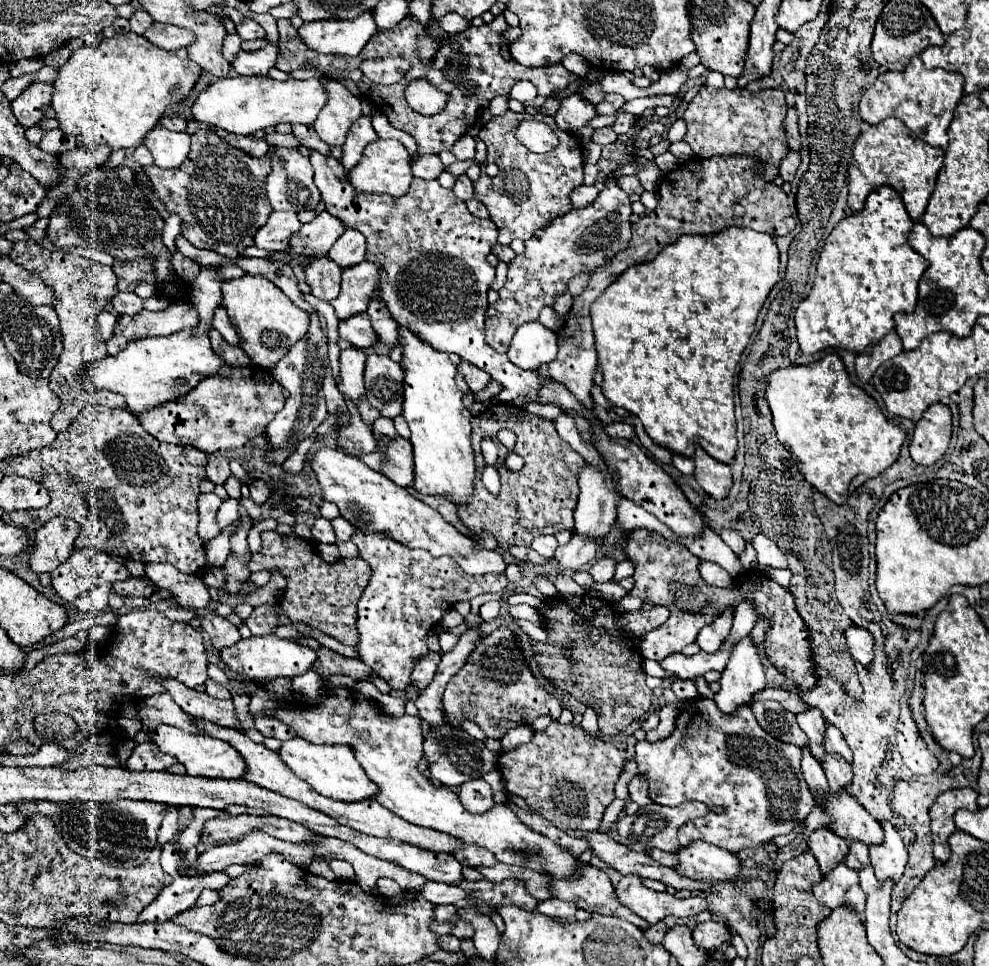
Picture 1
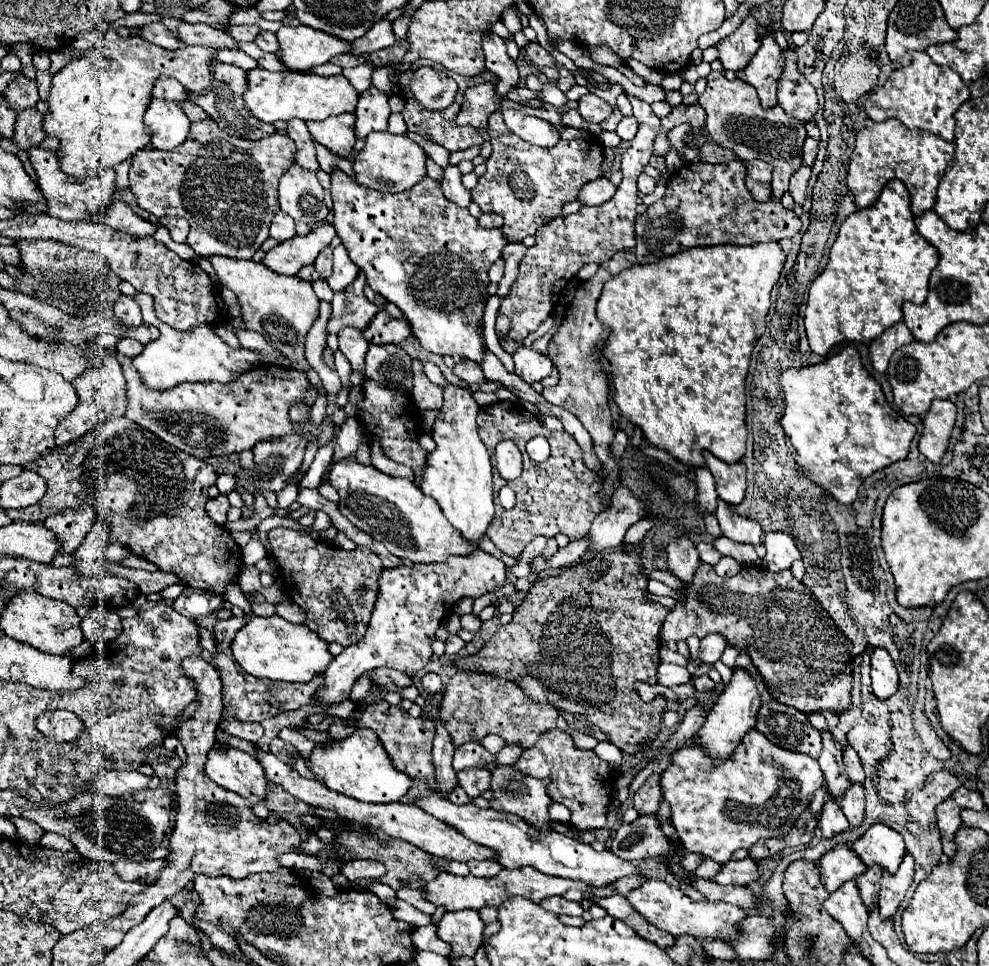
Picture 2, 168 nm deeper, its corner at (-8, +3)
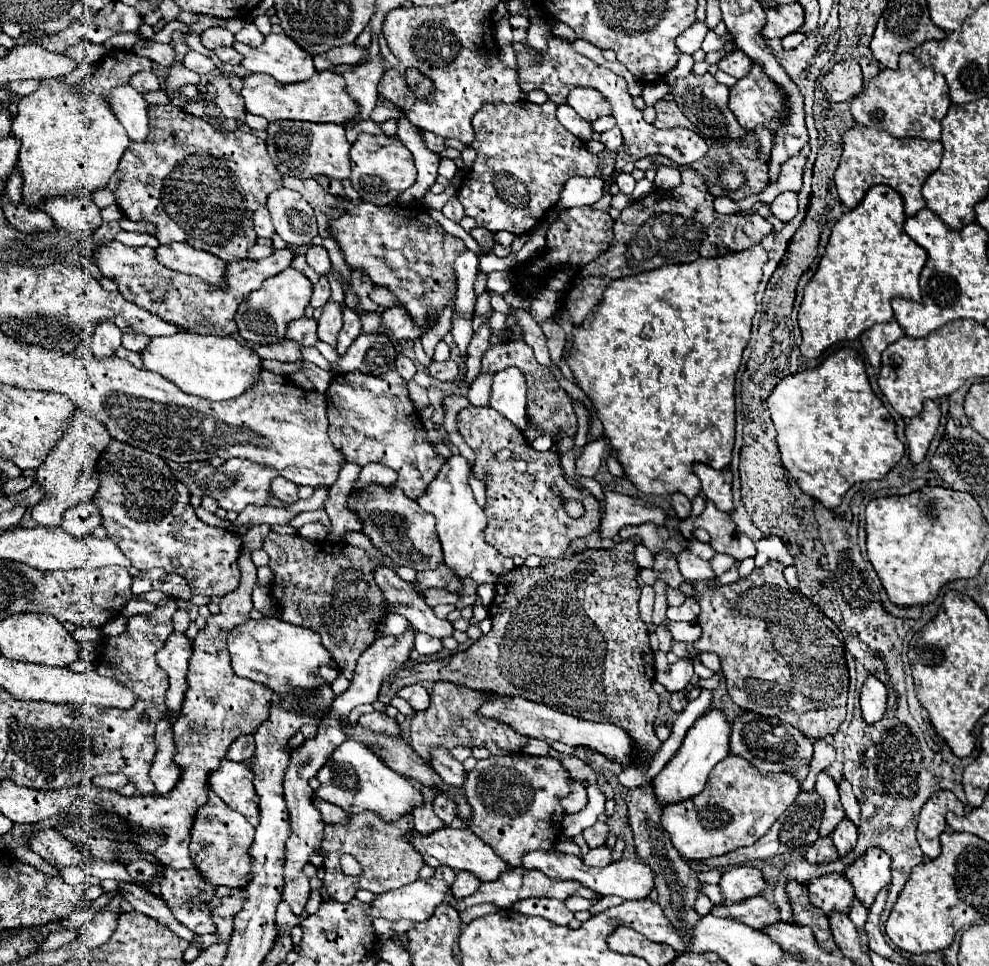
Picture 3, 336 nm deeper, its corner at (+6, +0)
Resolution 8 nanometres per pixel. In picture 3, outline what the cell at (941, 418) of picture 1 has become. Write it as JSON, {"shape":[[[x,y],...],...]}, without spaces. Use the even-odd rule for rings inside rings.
{"shape":[[[926,400],[922,412],[906,422],[904,434],[908,440],[908,456],[914,464],[920,464],[928,452],[928,446],[936,434],[940,422],[940,408],[936,402]]]}

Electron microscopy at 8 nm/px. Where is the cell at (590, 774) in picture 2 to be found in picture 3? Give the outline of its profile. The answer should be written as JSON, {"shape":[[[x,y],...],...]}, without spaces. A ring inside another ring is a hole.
{"shape":[[[576,780],[570,782],[572,784],[572,792],[562,798],[562,806],[566,810],[566,814],[574,814],[574,812],[580,812],[584,810],[584,806],[588,804],[588,796],[586,796],[586,788],[582,784],[578,784]]]}

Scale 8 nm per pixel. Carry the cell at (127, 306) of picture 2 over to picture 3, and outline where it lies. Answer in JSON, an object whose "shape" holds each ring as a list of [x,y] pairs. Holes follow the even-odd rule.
{"shape":[[[114,322],[98,324],[92,340],[92,356],[94,358],[114,356],[114,350],[120,346],[120,338],[122,338],[122,332]]]}

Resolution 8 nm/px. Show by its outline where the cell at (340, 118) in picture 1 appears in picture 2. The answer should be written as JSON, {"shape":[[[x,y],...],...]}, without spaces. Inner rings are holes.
{"shape":[[[342,113],[324,121],[310,121],[308,131],[316,143],[322,143],[332,153],[350,157],[350,151],[356,143],[354,137],[354,113]]]}

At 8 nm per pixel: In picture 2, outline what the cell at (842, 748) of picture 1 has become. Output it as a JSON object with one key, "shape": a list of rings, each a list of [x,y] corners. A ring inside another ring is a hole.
{"shape":[[[850,745],[844,747],[844,765],[846,765],[848,779],[852,783],[864,783],[864,771],[862,771],[860,757],[858,757],[858,753]]]}

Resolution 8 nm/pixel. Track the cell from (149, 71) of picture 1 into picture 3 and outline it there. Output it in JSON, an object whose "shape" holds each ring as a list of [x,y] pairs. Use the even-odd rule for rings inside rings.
{"shape":[[[112,50],[100,60],[88,96],[80,94],[80,84],[66,86],[54,78],[42,80],[28,96],[16,96],[18,112],[12,116],[12,136],[20,140],[16,166],[24,182],[22,204],[32,210],[46,198],[66,194],[92,196],[108,186],[122,154],[130,146],[130,138],[114,118],[106,94],[114,86],[128,84],[130,76],[142,70],[152,70],[148,58],[136,56],[134,52]]]}

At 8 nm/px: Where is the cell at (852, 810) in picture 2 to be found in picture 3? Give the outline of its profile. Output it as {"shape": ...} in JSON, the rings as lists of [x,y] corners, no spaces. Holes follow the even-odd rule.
{"shape":[[[842,820],[832,834],[834,846],[840,856],[846,856],[856,846],[856,838],[858,838],[858,830],[850,820]]]}

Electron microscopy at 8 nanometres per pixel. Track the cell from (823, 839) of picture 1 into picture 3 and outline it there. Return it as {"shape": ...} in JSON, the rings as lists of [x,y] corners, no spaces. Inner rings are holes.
{"shape":[[[828,874],[814,878],[808,884],[808,894],[810,894],[810,904],[826,912],[826,916],[834,912],[848,914],[854,900],[854,888],[842,874]]]}

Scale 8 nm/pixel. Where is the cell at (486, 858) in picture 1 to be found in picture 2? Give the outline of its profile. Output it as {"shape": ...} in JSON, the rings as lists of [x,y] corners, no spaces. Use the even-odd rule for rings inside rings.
{"shape":[[[488,859],[488,861],[468,861],[470,873],[476,877],[494,877],[498,875],[504,867],[496,861],[496,859]]]}

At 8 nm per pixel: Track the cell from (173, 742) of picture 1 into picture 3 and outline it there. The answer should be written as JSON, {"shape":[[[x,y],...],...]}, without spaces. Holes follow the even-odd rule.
{"shape":[[[222,760],[220,770],[210,774],[210,790],[230,808],[244,816],[258,816],[258,794],[254,792],[252,772],[246,764]]]}

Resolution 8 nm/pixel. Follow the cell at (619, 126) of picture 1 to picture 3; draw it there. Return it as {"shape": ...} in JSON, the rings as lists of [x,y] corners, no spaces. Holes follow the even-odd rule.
{"shape":[[[618,126],[604,132],[600,138],[602,138],[602,144],[606,146],[606,150],[618,150],[622,146],[622,134],[620,134]]]}

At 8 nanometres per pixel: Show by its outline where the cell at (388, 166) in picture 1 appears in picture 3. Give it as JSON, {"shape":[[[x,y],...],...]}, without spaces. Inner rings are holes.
{"shape":[[[360,134],[350,150],[352,160],[352,176],[350,182],[358,190],[364,202],[374,206],[392,204],[404,190],[408,190],[416,182],[416,166],[412,152],[396,138],[396,136],[370,136]]]}

